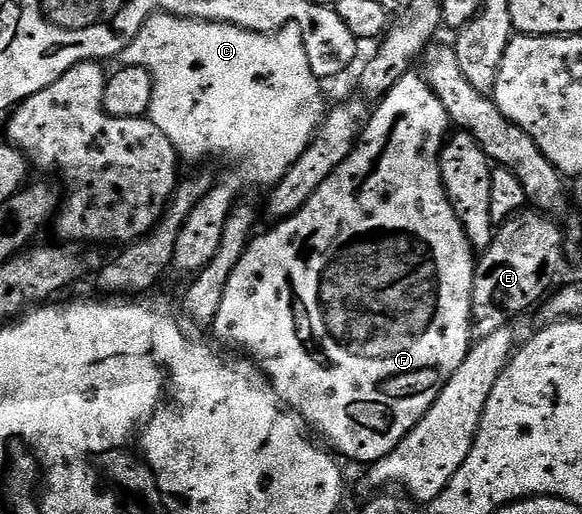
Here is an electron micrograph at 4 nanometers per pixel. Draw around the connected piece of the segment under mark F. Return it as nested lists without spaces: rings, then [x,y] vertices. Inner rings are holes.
[[[417,73],[399,79],[388,95],[381,96],[361,132],[357,146],[346,157],[345,163],[339,165],[339,169],[335,169],[331,177],[327,177],[327,181],[315,189],[315,193],[311,193],[311,201],[307,201],[307,205],[303,205],[303,209],[294,215],[274,222],[273,231],[250,239],[243,257],[239,257],[239,265],[231,269],[227,289],[223,289],[223,305],[219,305],[219,313],[211,324],[211,330],[223,342],[238,347],[241,350],[238,352],[259,365],[281,396],[281,402],[296,411],[338,456],[346,455],[364,465],[378,463],[387,457],[387,453],[394,451],[399,441],[403,441],[403,437],[409,435],[415,425],[419,425],[419,421],[435,405],[455,369],[463,365],[463,357],[467,357],[471,346],[473,278],[477,265],[473,246],[469,243],[467,233],[463,233],[463,225],[459,225],[459,217],[455,217],[455,209],[441,180],[441,148],[450,131],[447,109],[426,80],[420,74],[417,76]]]

